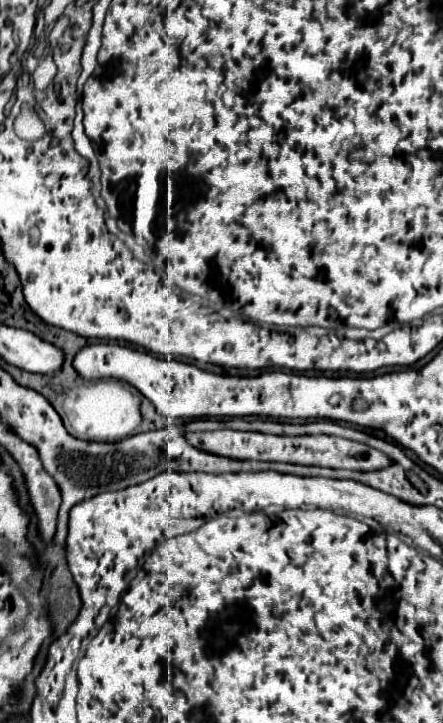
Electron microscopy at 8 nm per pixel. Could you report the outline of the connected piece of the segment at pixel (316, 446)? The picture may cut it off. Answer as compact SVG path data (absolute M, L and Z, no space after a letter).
M216 430L216 432L188 432L186 440L190 446L216 454L226 456L232 460L260 460L260 462L290 462L290 464L306 464L306 466L324 466L324 468L344 468L344 470L358 470L358 472L370 472L370 470L382 470L392 464L392 458L388 458L384 452L336 438L336 436L324 436L324 434L308 434L308 436L276 436L276 434L262 434L262 432L238 432L238 430Z

